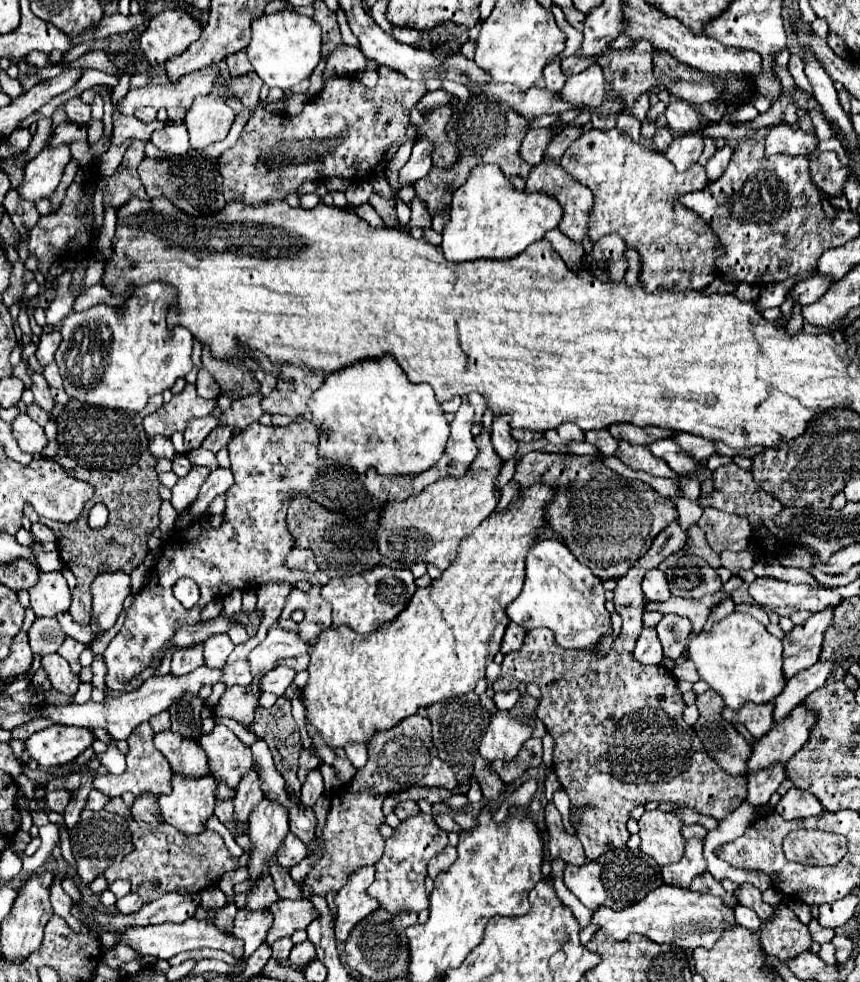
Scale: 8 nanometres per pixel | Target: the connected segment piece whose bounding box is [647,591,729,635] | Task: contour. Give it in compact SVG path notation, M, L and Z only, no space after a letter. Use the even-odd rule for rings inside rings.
M719 591L713 595L705 595L701 599L683 599L683 597L669 597L665 603L647 603L649 611L661 611L661 613L675 613L681 617L689 617L693 623L693 635L697 635L713 607L717 607L721 601L725 601L729 595Z

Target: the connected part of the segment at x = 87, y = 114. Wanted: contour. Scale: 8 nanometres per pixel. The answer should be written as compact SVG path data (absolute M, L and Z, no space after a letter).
M79 97L69 99L65 103L65 111L73 123L87 123L91 119L91 107L87 103L83 103Z

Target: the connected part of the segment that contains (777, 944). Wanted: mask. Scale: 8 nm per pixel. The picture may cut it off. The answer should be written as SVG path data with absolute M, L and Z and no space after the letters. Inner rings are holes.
M787 905L775 907L775 919L761 927L761 945L767 955L775 955L781 963L795 959L811 949L809 929L795 917Z

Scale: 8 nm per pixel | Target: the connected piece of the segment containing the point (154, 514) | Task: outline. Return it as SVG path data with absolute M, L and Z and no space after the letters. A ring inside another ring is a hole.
M155 395L149 399L147 407L139 413L133 411L107 411L105 407L91 407L85 403L79 403L75 399L71 399L65 405L65 411L55 417L57 423L57 443L59 443L59 451L57 453L71 453L67 457L79 457L79 463L109 463L109 479L125 479L125 501L117 501L119 493L109 493L109 525L99 527L99 529L73 529L79 523L69 525L69 529L63 527L63 549L61 551L61 561L73 571L77 585L71 591L72 602L69 607L69 613L73 615L73 619L79 625L87 625L89 619L89 607L91 607L91 583L99 573L109 573L109 571L123 571L123 573L131 573L137 565L143 563L149 547L147 547L147 533L157 529L159 525L159 507L161 507L161 497L159 497L159 479L157 479L157 459L153 457L153 453L149 451L149 439L143 431L143 419L147 415L151 415L155 409L159 409L163 405L163 397Z

